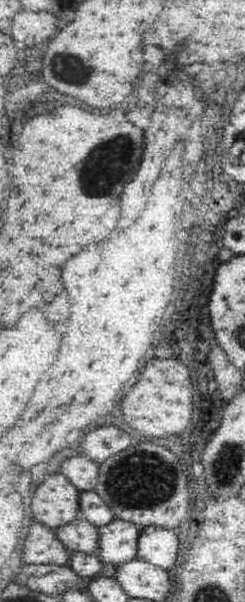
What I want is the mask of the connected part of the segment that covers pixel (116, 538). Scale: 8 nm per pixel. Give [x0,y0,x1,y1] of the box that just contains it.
[94,520,139,571]

